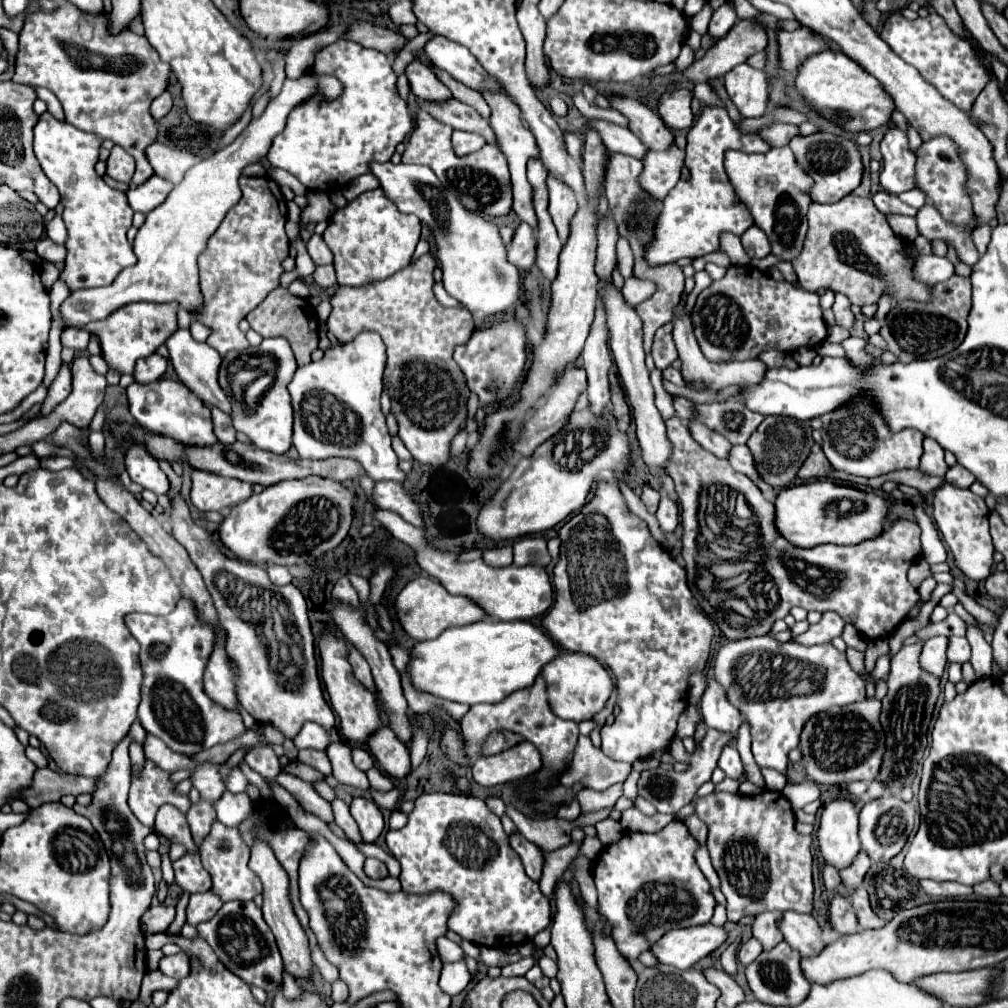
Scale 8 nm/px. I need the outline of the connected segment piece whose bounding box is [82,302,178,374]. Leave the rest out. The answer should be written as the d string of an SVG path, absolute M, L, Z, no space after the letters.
M134 302L134 304L114 310L108 318L90 322L82 328L88 332L94 332L98 336L102 356L106 358L110 368L116 368L120 374L132 374L138 358L146 358L152 352L156 352L156 348L160 344L164 344L166 338L170 338L170 334L174 334L178 330L176 312L178 312L178 302L166 302L166 304Z

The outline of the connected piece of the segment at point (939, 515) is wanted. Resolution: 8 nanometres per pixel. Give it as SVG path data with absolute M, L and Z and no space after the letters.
M942 484L934 492L932 508L934 508L932 518L944 542L952 550L956 566L972 580L984 580L986 576L990 576L990 568L994 564L992 562L994 546L992 546L992 536L988 530L988 508L984 504L984 498L972 494L970 490L960 490L956 486Z

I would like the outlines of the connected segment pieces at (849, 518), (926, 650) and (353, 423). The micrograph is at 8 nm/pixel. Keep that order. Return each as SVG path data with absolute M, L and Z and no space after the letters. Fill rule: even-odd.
M816 480L784 488L776 496L774 526L780 536L798 548L814 548L820 544L858 544L882 532L888 502L872 492L842 486L832 480ZM846 504L846 506L840 506Z
M946 636L926 640L922 648L922 668L926 668L926 672L934 676L942 676L942 670L946 666L946 648L948 648Z
M360 332L352 342L340 344L324 352L316 362L300 366L288 384L294 408L294 448L302 458L326 460L326 458L352 458L360 462L364 472L372 480L406 482L406 474L398 468L398 456L390 446L390 434L380 408L382 374L386 366L386 346L378 332Z

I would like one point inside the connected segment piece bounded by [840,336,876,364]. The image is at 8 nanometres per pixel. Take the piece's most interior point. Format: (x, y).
(854, 347)

